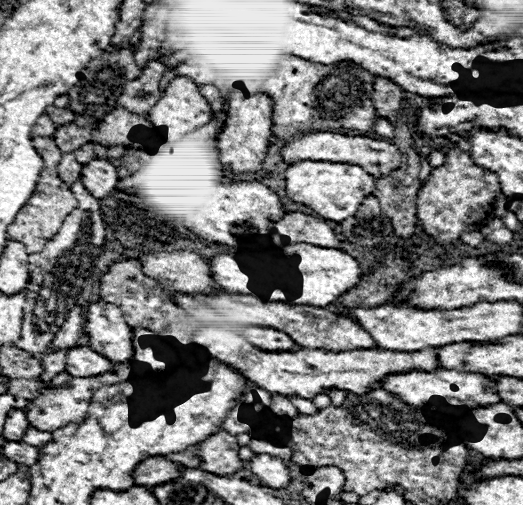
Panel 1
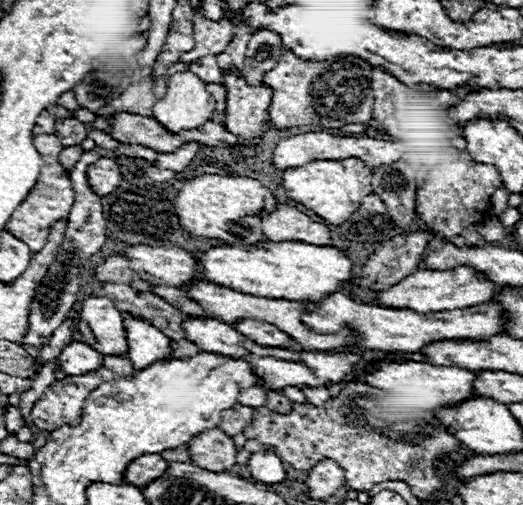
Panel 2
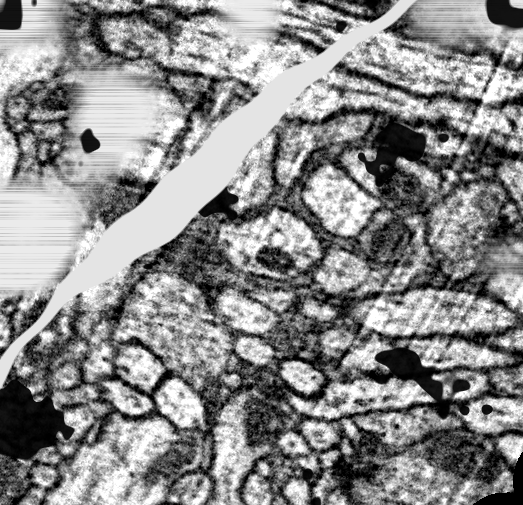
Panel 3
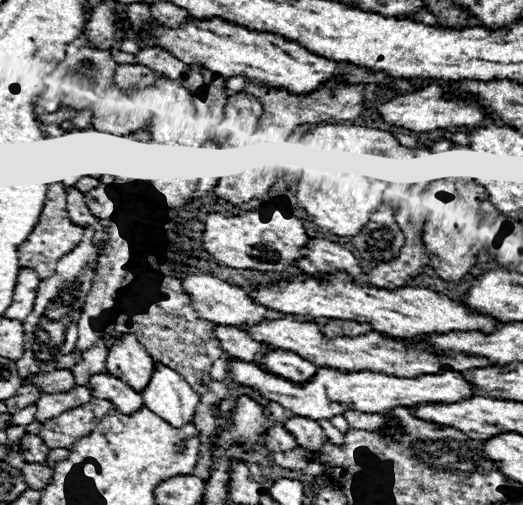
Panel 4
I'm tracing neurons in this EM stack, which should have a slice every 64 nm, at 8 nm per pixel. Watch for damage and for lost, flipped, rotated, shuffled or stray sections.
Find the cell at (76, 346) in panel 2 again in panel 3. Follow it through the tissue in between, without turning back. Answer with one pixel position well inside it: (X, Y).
(125, 398)

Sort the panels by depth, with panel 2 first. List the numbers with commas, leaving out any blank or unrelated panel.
2, 1, 4, 3

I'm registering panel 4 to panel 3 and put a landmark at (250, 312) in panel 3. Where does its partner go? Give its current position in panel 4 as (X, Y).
(243, 309)

